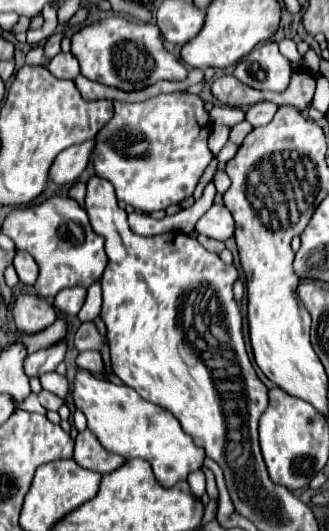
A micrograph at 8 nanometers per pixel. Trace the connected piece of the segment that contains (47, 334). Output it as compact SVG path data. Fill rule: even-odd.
M58 318L54 326L48 326L46 330L40 330L38 334L18 334L16 342L26 342L26 350L28 354L32 354L34 350L54 346L54 342L60 342L64 336L66 336L66 322Z

